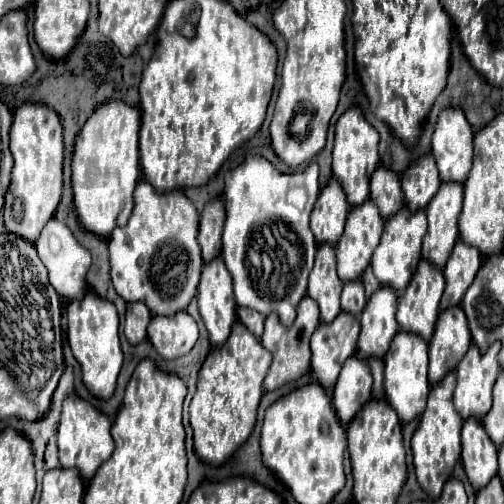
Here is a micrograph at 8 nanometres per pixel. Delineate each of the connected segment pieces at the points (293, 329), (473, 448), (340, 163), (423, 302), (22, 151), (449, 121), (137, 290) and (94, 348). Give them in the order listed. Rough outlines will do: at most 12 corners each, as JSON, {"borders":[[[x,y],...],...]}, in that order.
{"borders":[[[300,300],[294,326],[266,316],[262,344],[272,354],[264,380],[276,390],[310,370],[318,304]],[[484,426],[462,428],[462,464],[474,490],[498,472],[498,450]],[[358,106],[336,124],[332,174],[350,206],[366,202],[378,132]],[[422,260],[398,300],[402,330],[426,342],[444,290],[442,270]],[[46,104],[12,122],[2,220],[34,242],[62,198],[62,122]],[[460,108],[440,112],[432,136],[442,182],[466,182],[474,130]],[[134,190],[110,236],[126,302],[172,316],[196,296],[200,212],[182,190]],[[68,304],[68,344],[86,388],[114,394],[124,362],[116,306]]]}

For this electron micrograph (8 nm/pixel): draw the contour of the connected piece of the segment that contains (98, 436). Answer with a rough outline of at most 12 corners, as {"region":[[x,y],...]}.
{"region":[[64,400],[62,468],[90,480],[114,452],[112,420],[90,402]]}

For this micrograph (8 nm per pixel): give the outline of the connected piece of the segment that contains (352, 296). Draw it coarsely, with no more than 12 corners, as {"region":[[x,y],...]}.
{"region":[[360,280],[346,282],[342,310],[362,312],[364,298]]}

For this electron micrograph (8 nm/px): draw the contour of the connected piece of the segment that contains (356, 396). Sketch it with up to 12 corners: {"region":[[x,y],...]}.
{"region":[[350,356],[332,392],[344,426],[370,400],[368,362]]}

